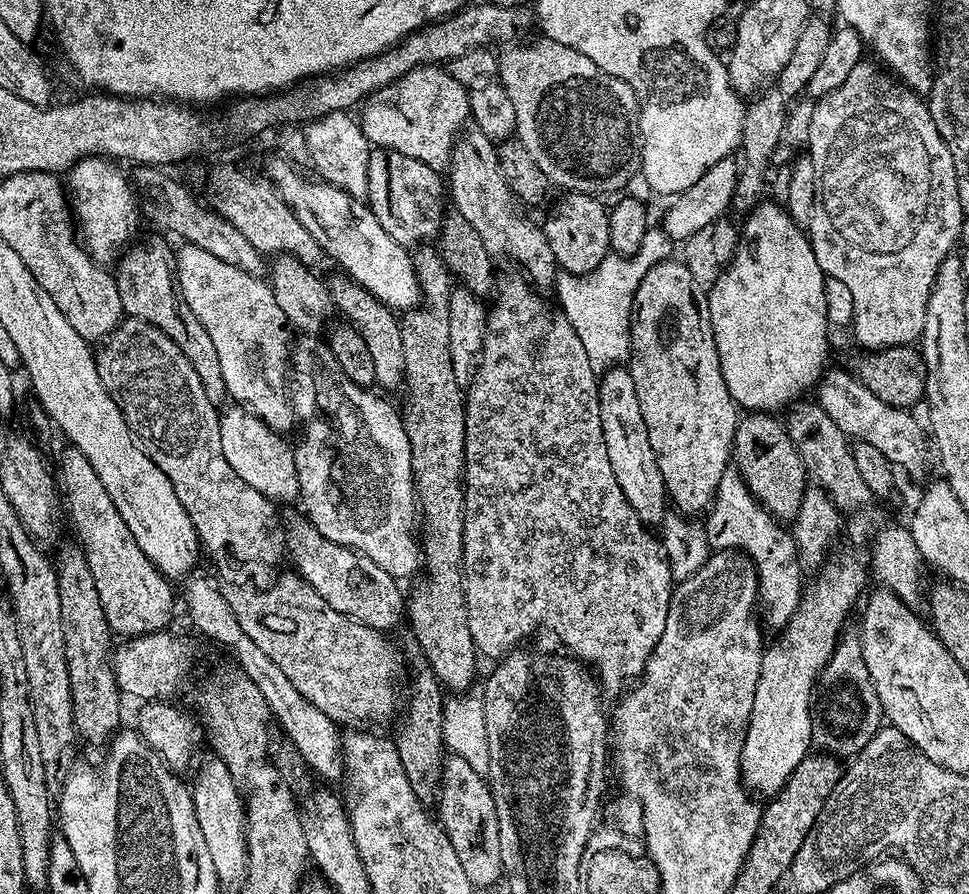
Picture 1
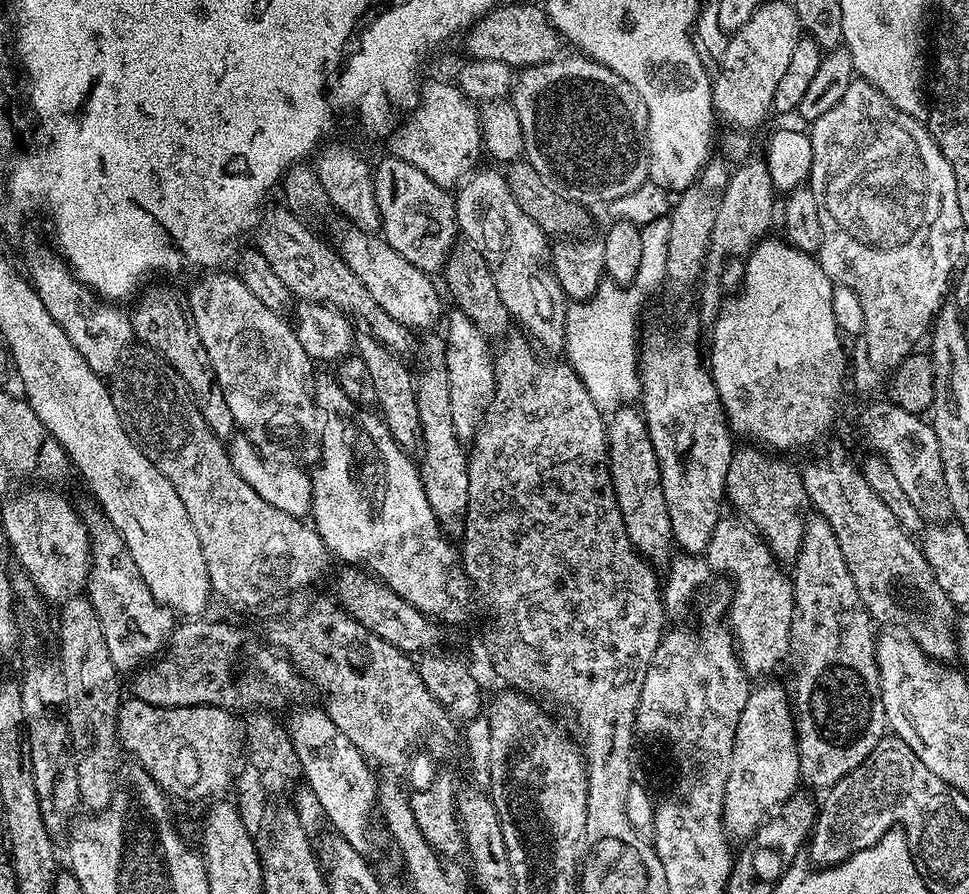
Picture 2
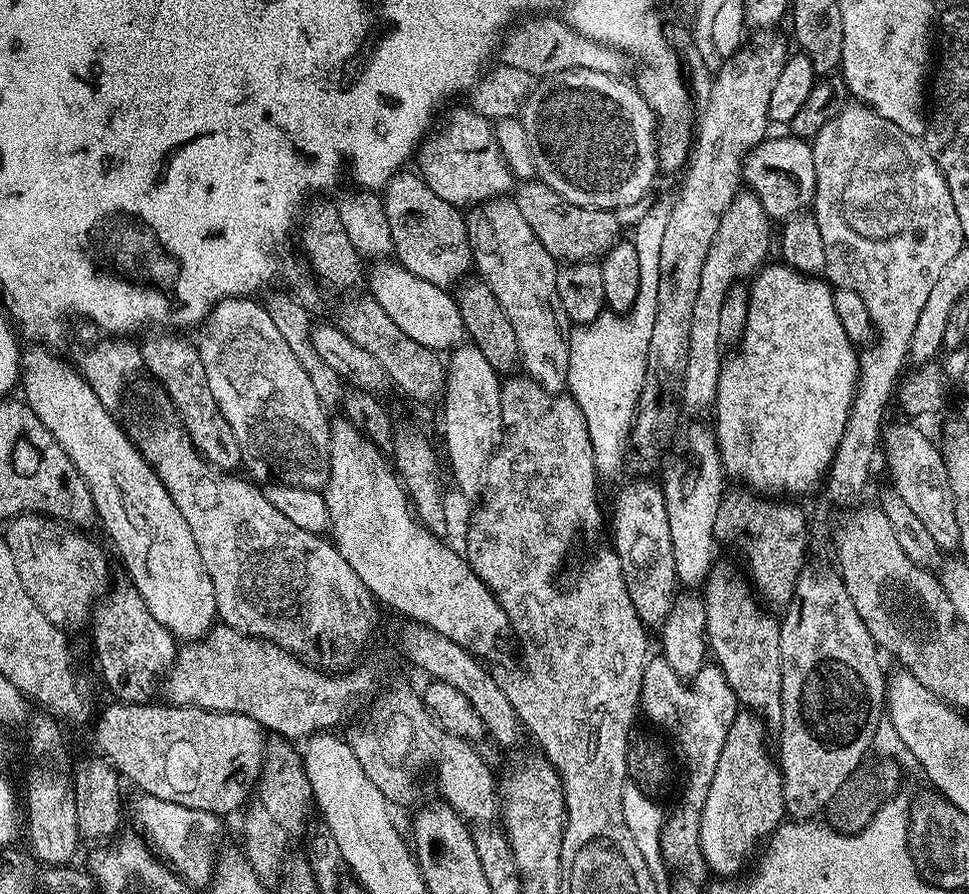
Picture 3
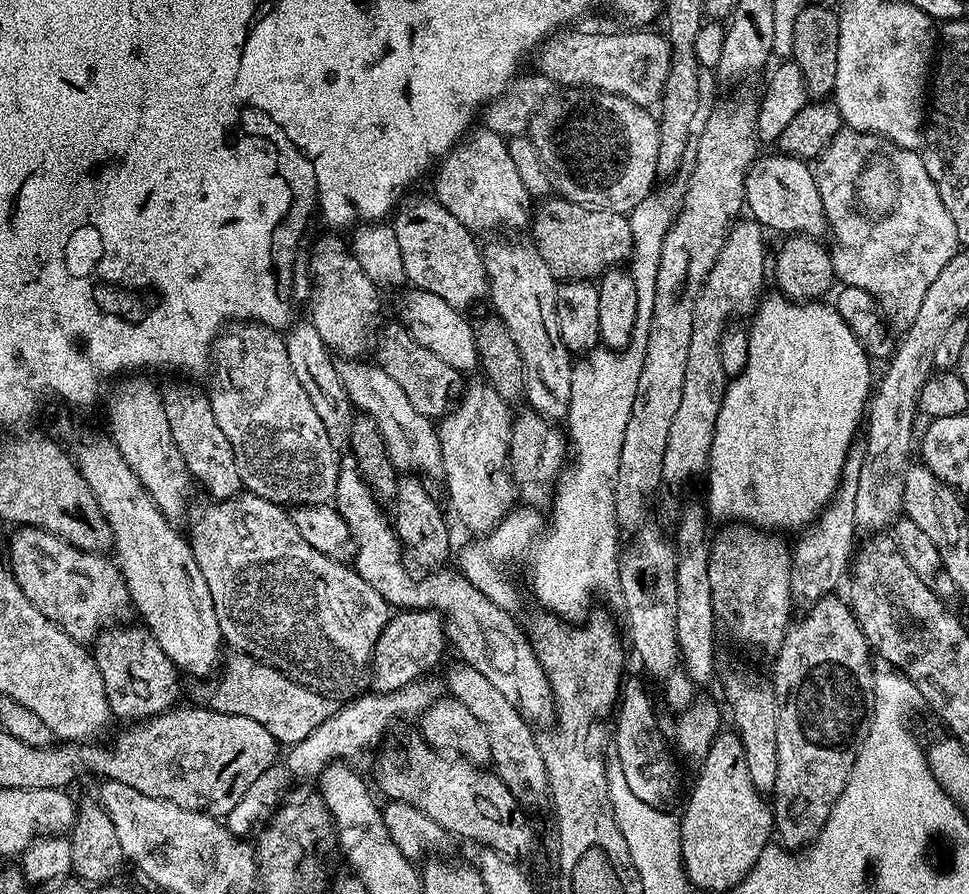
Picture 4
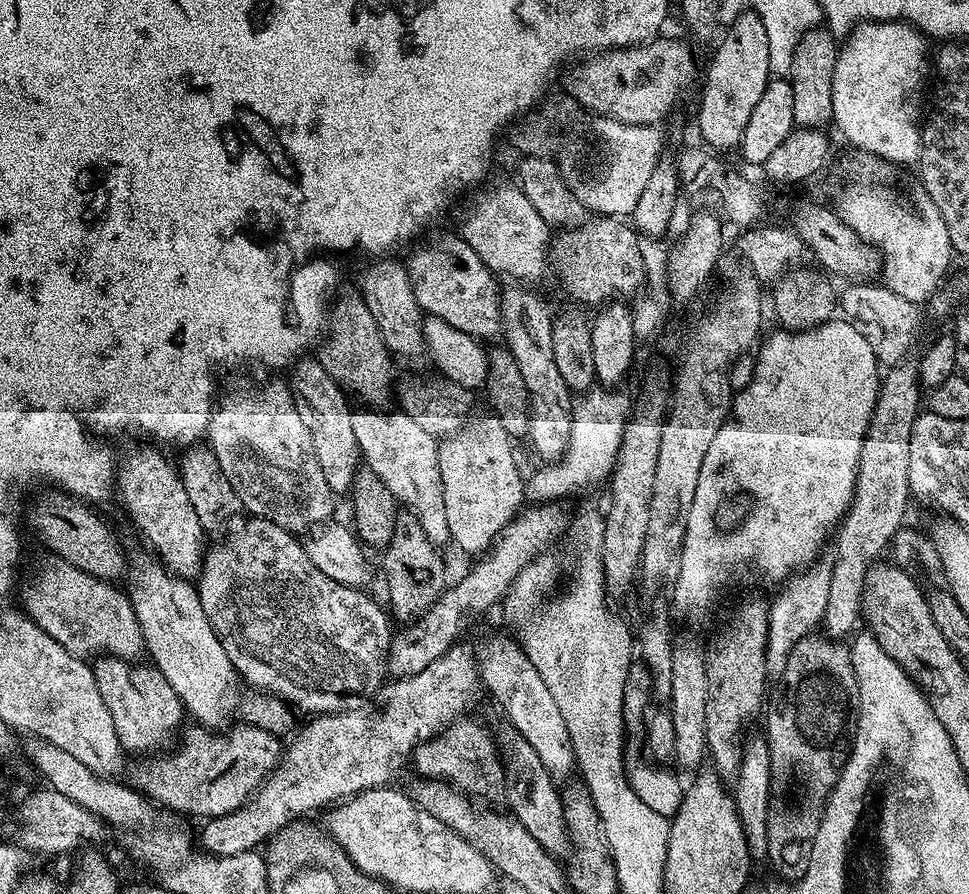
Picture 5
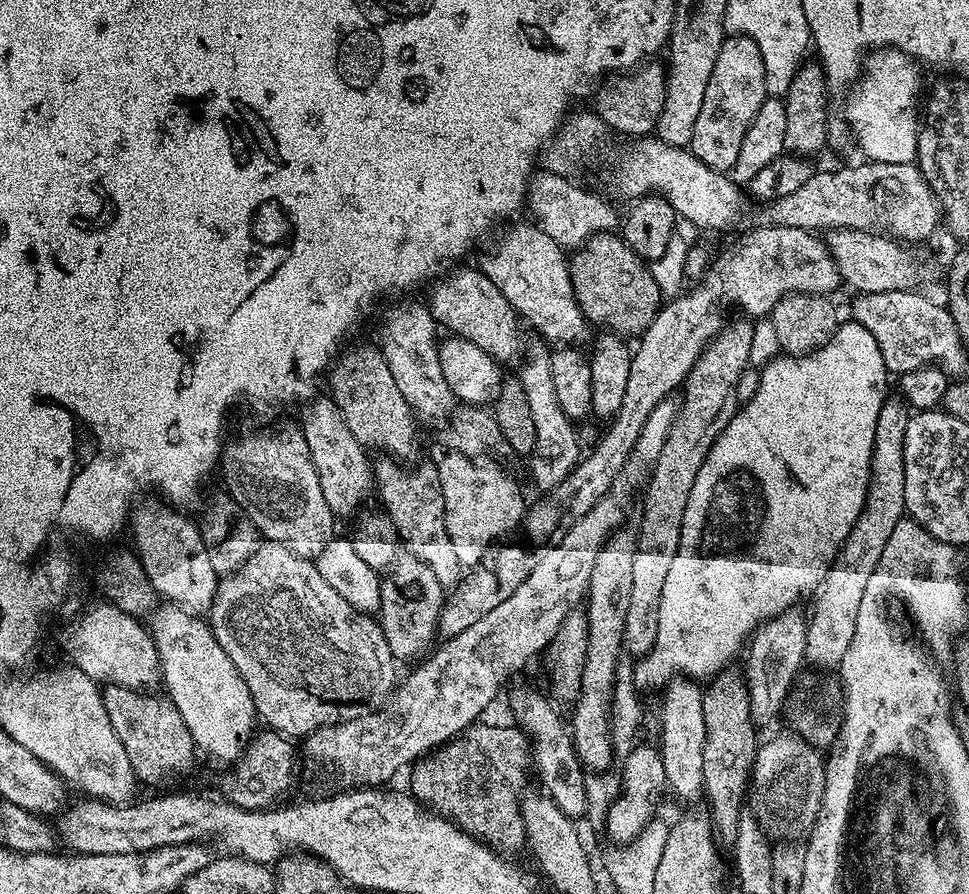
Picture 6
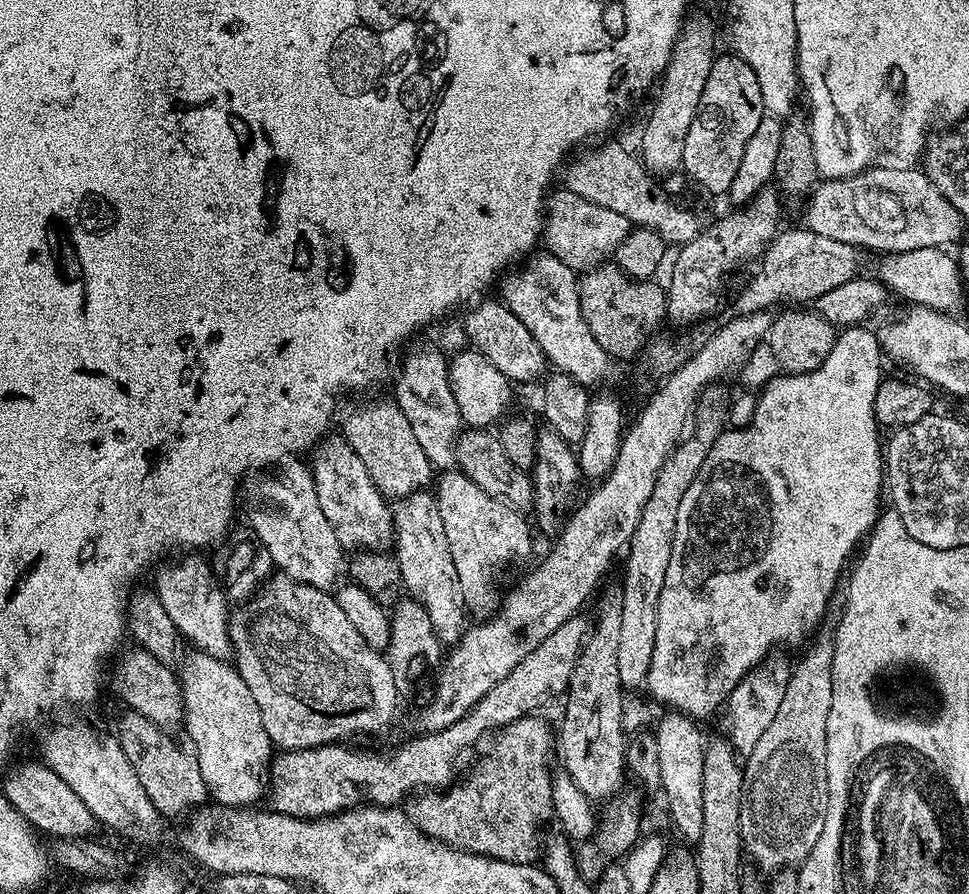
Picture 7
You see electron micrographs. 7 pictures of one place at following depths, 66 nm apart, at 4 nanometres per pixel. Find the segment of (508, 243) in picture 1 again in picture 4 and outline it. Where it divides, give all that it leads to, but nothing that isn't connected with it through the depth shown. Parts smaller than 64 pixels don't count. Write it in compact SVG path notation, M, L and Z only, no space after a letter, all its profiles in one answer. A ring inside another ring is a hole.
M496 240L493 244L485 243L482 251L490 301L496 307L495 315L510 330L525 366L523 395L528 398L527 405L549 422L563 421L568 414L574 356L562 342L562 334L558 330L557 278L550 274L550 266L542 262L531 243L503 244Z

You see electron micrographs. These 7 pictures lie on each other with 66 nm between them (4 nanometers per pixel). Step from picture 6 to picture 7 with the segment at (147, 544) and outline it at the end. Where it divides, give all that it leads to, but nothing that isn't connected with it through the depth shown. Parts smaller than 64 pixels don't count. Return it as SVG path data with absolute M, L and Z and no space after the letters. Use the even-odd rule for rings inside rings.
M184 554L177 564L164 568L156 576L154 591L162 602L170 622L180 631L185 641L192 643L193 649L213 656L214 659L227 661L232 656L232 643L228 633L230 604L224 601L224 592L219 588L213 565L203 560L200 554Z

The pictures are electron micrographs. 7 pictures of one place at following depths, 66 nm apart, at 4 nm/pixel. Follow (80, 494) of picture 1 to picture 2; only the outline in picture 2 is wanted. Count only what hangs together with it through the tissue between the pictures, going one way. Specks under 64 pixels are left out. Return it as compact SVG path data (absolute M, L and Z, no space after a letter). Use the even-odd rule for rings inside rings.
M87 499L78 504L80 521L88 531L92 555L86 595L94 606L94 614L98 614L98 622L102 624L102 635L106 638L110 662L117 672L132 674L163 649L172 634L174 613L172 609L159 604L154 594L150 594L142 574L138 574L138 566L134 566L134 558L130 558L130 550L126 550L122 534L118 534L118 530L95 499Z

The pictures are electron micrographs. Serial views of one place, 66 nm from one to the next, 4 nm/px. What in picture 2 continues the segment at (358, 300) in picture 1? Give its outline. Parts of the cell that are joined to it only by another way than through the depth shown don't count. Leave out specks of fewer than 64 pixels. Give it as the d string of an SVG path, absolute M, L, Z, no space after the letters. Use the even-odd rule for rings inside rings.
M361 335L354 344L355 355L359 356L366 364L370 373L371 381L374 382L374 389L377 395L375 407L384 421L384 425L390 430L394 442L403 448L405 452L412 454L420 448L420 423L418 422L418 402L416 401L416 381L413 373L408 373L407 368L400 360L397 353L382 342L373 340L371 336Z

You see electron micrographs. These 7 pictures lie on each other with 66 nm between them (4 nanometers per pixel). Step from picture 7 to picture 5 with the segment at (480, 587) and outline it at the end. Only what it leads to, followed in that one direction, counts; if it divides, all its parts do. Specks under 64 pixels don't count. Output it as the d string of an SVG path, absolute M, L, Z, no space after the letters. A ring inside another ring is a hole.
M487 414L474 424L439 441L439 462L451 543L457 544L464 552L484 554L498 532L515 519L525 503L525 477L520 476L516 456L512 453L514 440L503 429L499 418Z

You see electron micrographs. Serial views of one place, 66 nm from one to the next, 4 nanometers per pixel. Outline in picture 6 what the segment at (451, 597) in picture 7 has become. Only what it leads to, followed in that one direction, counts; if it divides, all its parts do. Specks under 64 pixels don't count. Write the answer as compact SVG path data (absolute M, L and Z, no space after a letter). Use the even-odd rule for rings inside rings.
M380 458L372 464L376 490L398 532L399 539L408 544L407 551L430 566L446 590L458 585L464 574L464 566L458 562L458 554L451 545L449 531L445 524L445 499L442 498L440 469L435 463L420 464L416 472L407 472L403 463L392 458Z

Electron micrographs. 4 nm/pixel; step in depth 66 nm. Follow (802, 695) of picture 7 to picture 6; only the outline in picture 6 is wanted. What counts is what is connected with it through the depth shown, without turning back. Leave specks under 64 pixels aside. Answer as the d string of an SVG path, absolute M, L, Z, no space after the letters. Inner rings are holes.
M885 399L884 405L877 411L874 442L870 445L870 475L864 509L824 580L824 587L814 602L816 610L810 614L804 658L816 670L839 669L846 650L850 650L854 626L858 626L858 610L862 607L862 596L866 594L870 574L874 574L882 558L882 550L886 550L886 542L890 542L890 534L894 534L894 526L898 526L898 522L906 516L903 443L910 409L903 399L895 399ZM787 731L774 737L769 744L761 743L752 763L750 808L756 814L760 829L772 842L800 842L811 833L824 808L828 781L821 749L809 744L795 731Z

